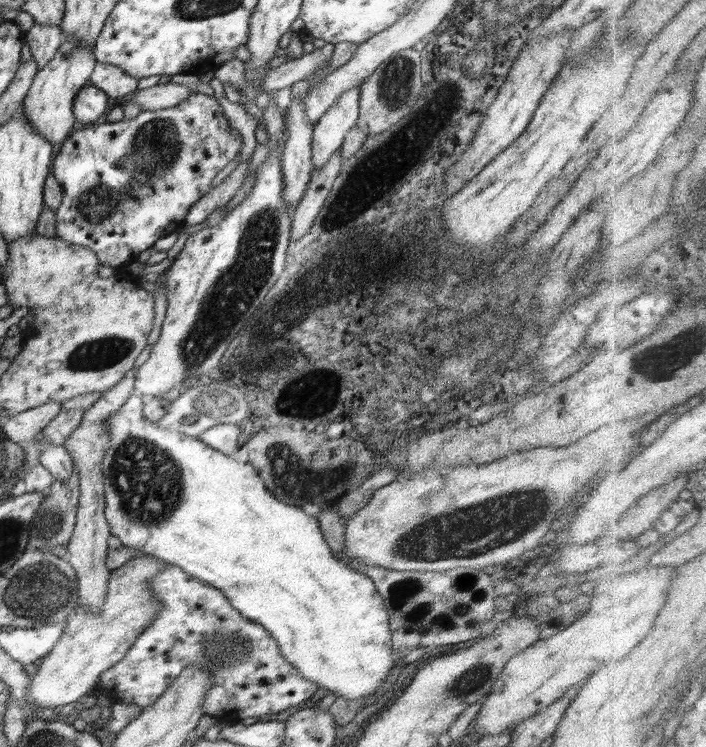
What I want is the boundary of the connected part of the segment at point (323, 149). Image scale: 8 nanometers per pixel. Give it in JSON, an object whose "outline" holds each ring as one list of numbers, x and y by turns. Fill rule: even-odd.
{"outline":[[353,86,350,90,341,92,338,100,313,126,311,178,319,175,320,169,342,146,348,132,357,126,359,98,359,86]]}

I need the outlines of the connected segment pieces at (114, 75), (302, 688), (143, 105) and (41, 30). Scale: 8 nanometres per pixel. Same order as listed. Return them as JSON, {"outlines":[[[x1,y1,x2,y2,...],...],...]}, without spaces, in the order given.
{"outlines":[[[98,62,89,82,103,90,110,98,122,98,138,89,139,79,126,74,117,66]],[[169,565,151,580,151,589,155,597,162,603,157,617,136,642,130,647,126,656,103,672,97,690,94,693,105,693,113,702,124,702,136,705,144,710,152,707,166,689,174,685,174,681,187,667,205,668,210,675,210,686,206,689,204,715,217,721,235,724,242,718,262,716,262,714,278,714,289,708,310,700,319,689,314,682,300,676,280,652,277,640,261,625,252,623,242,616,239,610,231,605,226,595,213,586,208,586,199,578,186,574,179,566]],[[158,83,157,85,138,89,132,103,143,110,160,110,178,106,193,93,192,88,179,83]],[[35,24,26,33,25,41,30,46,37,68,40,69,55,57,56,51,65,42,65,38,58,24,50,26]]]}

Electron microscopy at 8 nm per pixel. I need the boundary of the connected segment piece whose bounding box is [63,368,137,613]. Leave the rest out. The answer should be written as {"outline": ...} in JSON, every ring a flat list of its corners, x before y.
{"outline":[[137,368,130,369,116,386,105,390,94,404,85,409,80,424,63,444,73,460,73,468,77,470,80,496,78,498,77,519,75,527,67,544,67,561,76,571,78,579,78,604,84,605,91,613,97,613,103,605,111,570,106,559,108,538,111,528,105,517,104,488,105,476,102,465,107,450,111,448,111,434,107,429,107,418,116,414,121,406,136,393,135,380]]}

